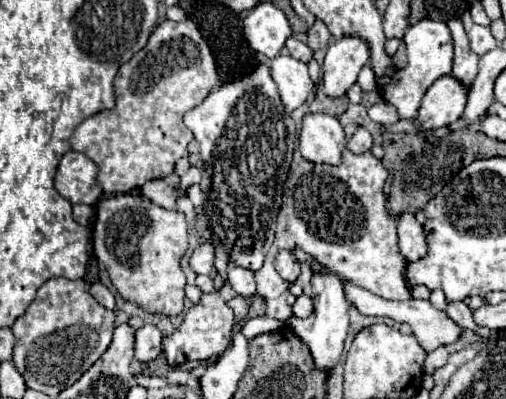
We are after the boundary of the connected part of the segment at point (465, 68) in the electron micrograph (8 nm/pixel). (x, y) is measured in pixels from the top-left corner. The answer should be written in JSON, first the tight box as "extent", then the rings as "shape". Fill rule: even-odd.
{"extent":[447,19,479,85],"shape":[[[451,19],[447,21],[453,41],[455,41],[455,59],[453,59],[453,77],[459,79],[465,85],[471,85],[475,75],[477,75],[477,63],[479,63],[479,55],[475,55],[475,51],[471,51],[469,43],[467,43],[467,33],[463,29],[463,23],[459,19]]]}

